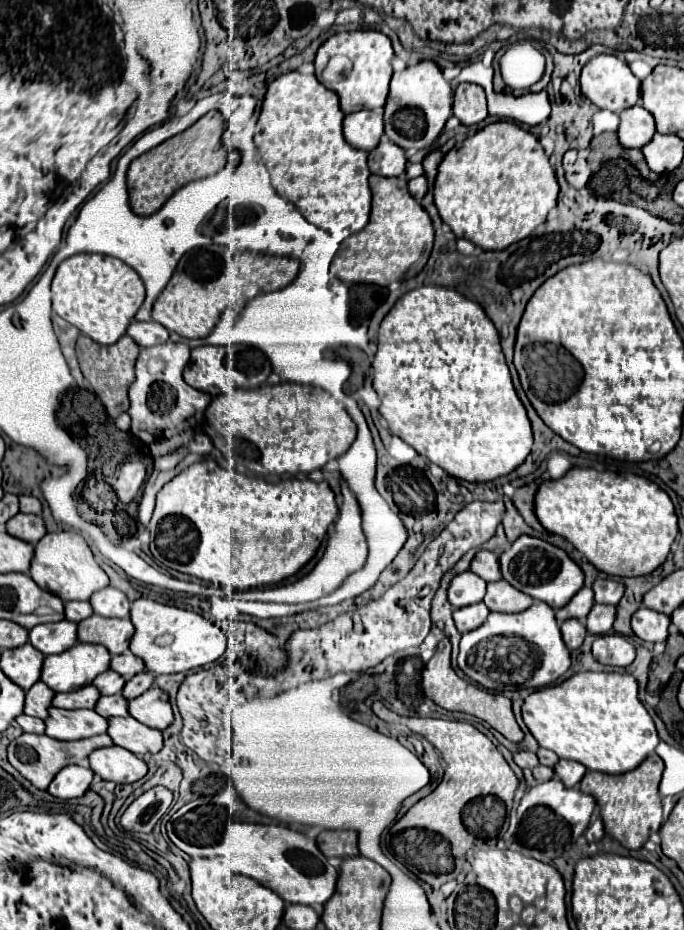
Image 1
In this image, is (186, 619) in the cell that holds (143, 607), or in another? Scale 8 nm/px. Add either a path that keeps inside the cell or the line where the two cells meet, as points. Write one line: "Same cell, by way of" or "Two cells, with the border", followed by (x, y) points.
Same cell, by way of (182, 616)

